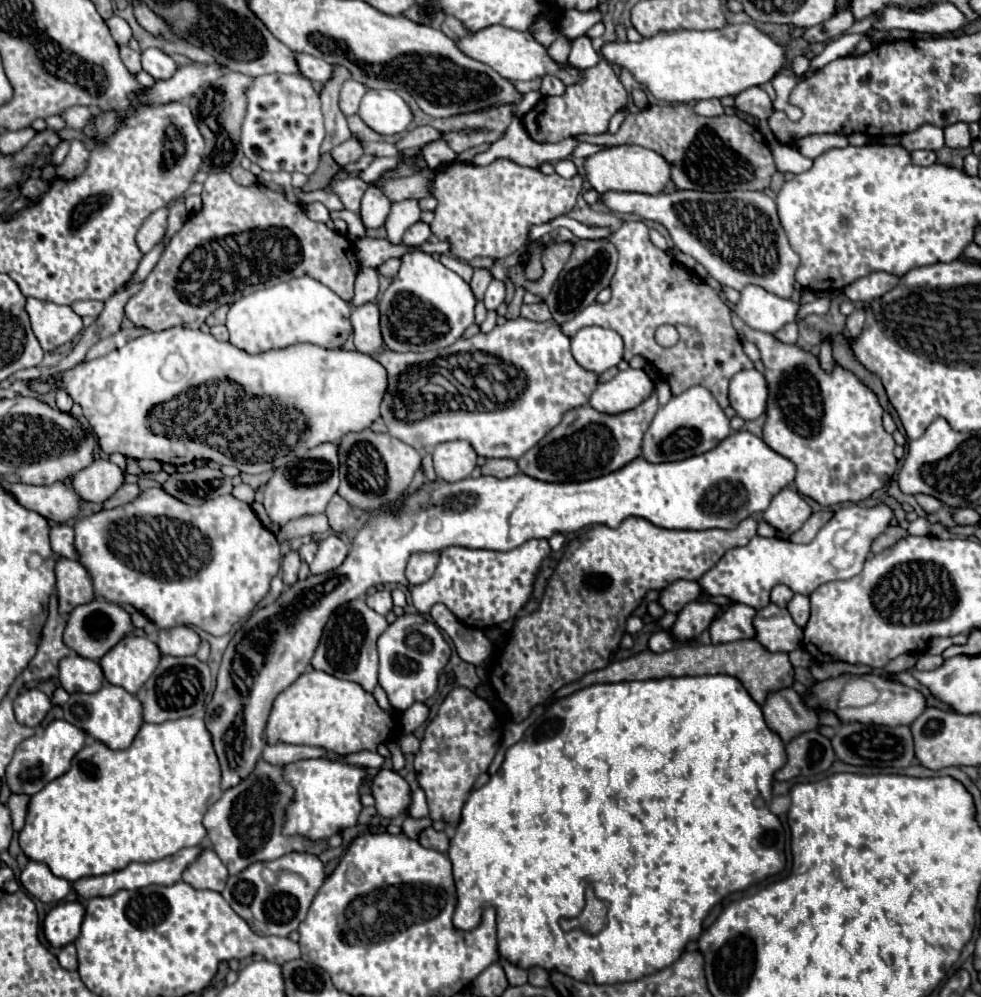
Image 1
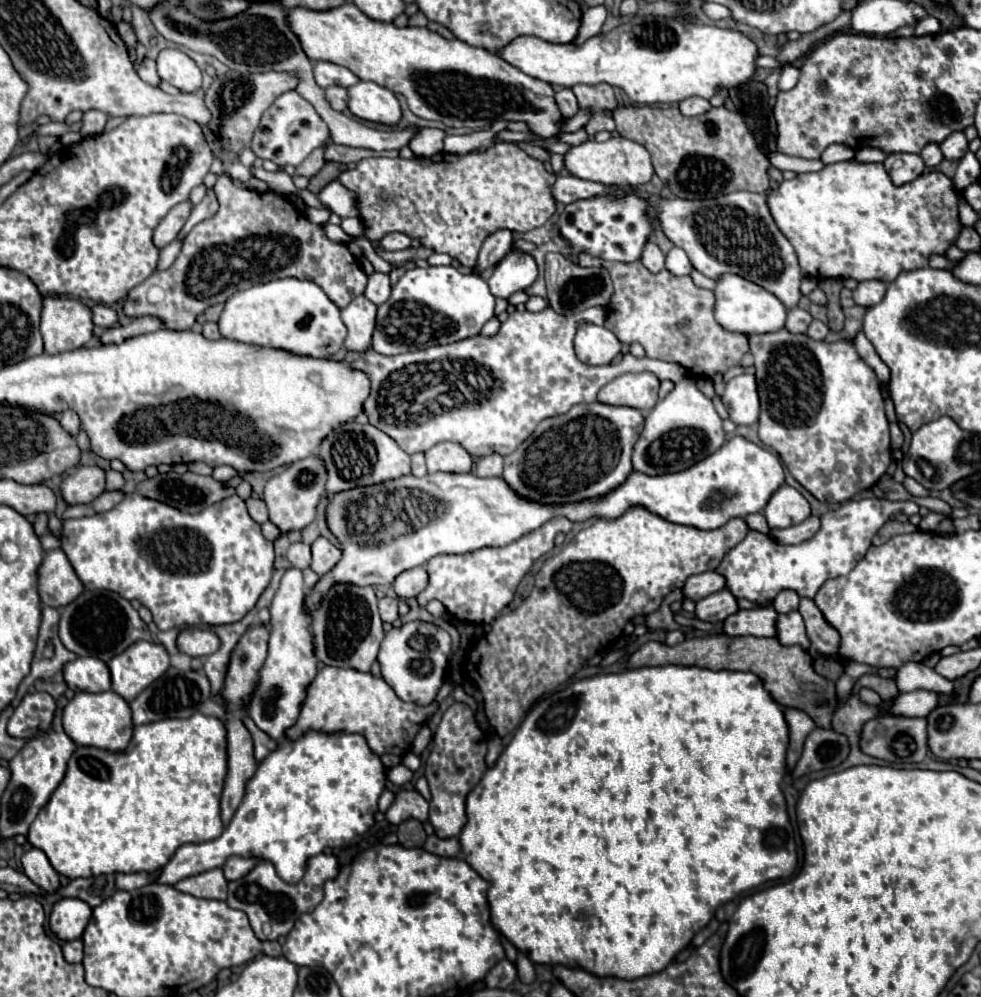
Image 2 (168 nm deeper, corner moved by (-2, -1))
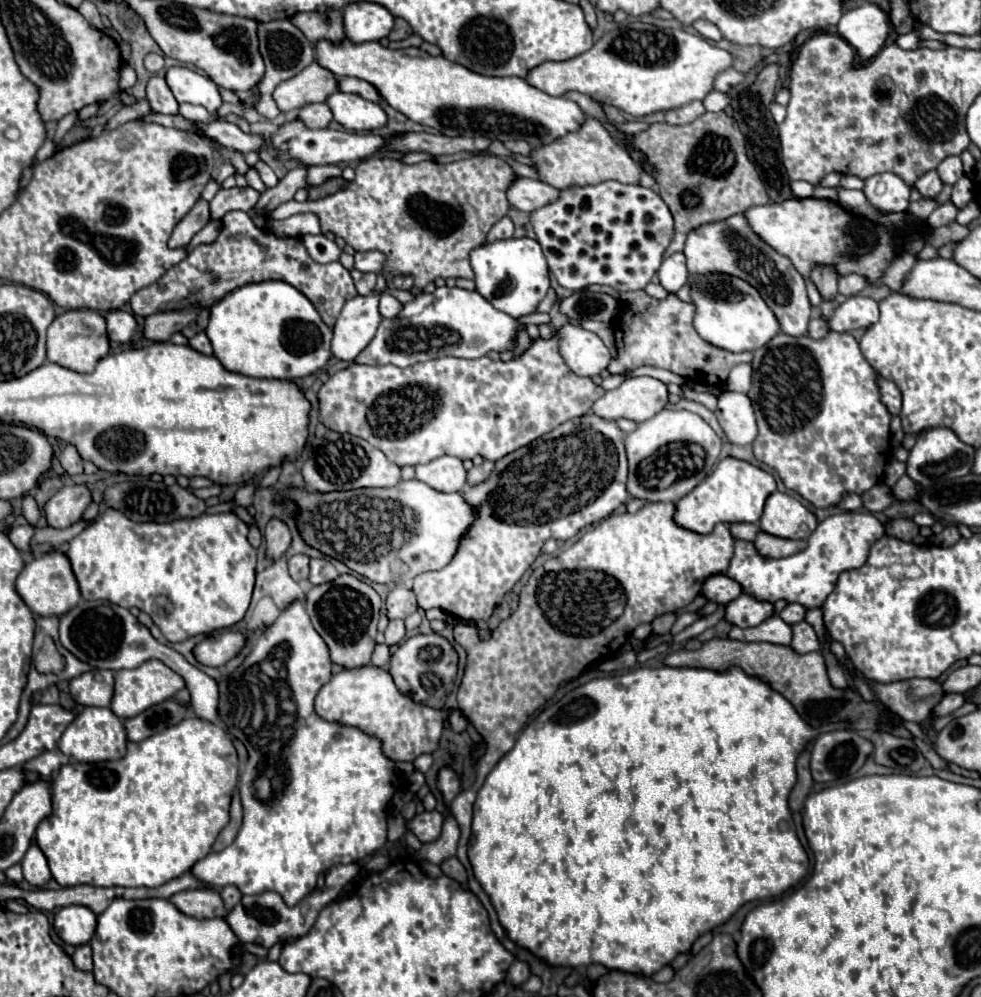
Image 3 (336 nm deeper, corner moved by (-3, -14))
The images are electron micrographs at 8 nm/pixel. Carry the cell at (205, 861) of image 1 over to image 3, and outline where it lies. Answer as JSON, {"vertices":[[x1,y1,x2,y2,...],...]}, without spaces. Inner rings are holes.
{"vertices":[[191,888,185,892,177,892,169,898,183,914,195,918,225,918,227,908,215,888]]}

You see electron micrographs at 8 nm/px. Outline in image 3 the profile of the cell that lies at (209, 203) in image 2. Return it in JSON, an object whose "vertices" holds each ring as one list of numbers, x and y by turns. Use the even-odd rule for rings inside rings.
{"vertices":[[231,188,231,190,219,190,215,194,215,198,209,202,211,206,211,220,221,220,225,212,229,210,243,210,247,212,249,208,253,208,259,200,259,192,255,192,253,188]]}

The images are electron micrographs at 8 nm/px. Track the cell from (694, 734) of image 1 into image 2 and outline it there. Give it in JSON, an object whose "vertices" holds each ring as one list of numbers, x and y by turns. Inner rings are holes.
{"vertices":[[664,665,664,667,638,667,638,669,628,669,628,671,622,671,622,673,602,673,602,675,592,675,592,677,584,677,584,679,576,679,576,681,572,681,572,683,570,683,570,685,568,685,568,687,564,687,564,689,562,689,562,691,556,691,556,693,552,693,552,695,548,695,548,697,542,697,542,699,540,699,540,701,538,701,538,703,536,703,536,705,534,705,534,707,532,707,532,709,530,709,530,713,528,713,528,715,526,715,526,717,524,717,524,721,522,721,522,723,520,723,520,727,518,727,518,729,516,729,516,733,514,733,514,737,512,737,512,741,510,741,510,743,508,743,508,745,506,745,506,749,504,749,504,751,502,751,502,755,500,755,500,757,498,757,498,761,496,761,496,763,494,763,494,767,490,767,490,769,488,769,488,771,486,771,486,773,484,773,484,777,482,777,482,779,480,779,480,783,478,783,478,785,476,785,476,787,474,787,474,789,472,789,472,791,470,791,470,795,468,795,468,799,466,799,466,815,468,815,468,823,466,823,466,825,464,825,464,829,462,829,462,833,460,833,460,843,462,843,462,851,464,851,464,853,466,853,466,861,468,861,468,865,470,865,470,867,472,867,472,869,474,869,474,871,476,871,476,873,480,873,480,875,482,875,482,877,484,877,484,879,486,879,486,881,488,881,488,883,490,883,490,893,488,893,488,903,490,903,490,911,492,911,492,921,494,921,494,925,496,925,496,927,498,927,498,929,500,929,500,931,502,931,502,933,504,933,504,935,506,935,506,937,508,937,508,939,510,939,510,941,512,941,512,943,514,943,514,945,516,945,516,949,520,949,520,951,522,951,522,953,524,953,524,955,526,955,526,957,528,957,528,959,530,959,530,961,532,961,532,963,546,963,546,965,556,965,556,963,562,963,562,965,568,965,568,967,574,967,574,965,576,965,576,967,578,967,578,965,580,965,580,967,584,967,584,969,586,969,586,971,588,971,588,973,594,973,594,975,598,975,598,977,608,977,608,975,612,975,612,977,620,977,620,979,638,979,638,977,644,977,644,975,650,975,650,973,656,973,656,971,662,971,662,969,664,969,664,967,666,967,666,965,668,965,668,963,670,963,670,961,672,961,672,959,674,959,674,957,676,957,676,953,680,953,680,951,682,951,682,949,684,949,684,947,686,947,686,945,688,945,688,943,690,943,690,941,692,941,692,937,694,937,694,935,696,935,696,931,698,931,698,929,700,929,700,927,704,927,704,925,706,925,706,923,708,923,708,921,710,921,710,919,712,919,712,915,714,915,714,911,716,911,716,909,718,909,718,907,720,907,720,905,722,905,722,903,726,903,726,901,732,901,732,899,734,899,734,897,738,897,738,895,740,895,740,893,744,893,744,891,748,891,748,889,754,889,754,887,758,887,758,885,762,885,762,883,766,883,766,881,772,881,772,879,786,879,786,877,790,877,790,875,792,875,792,873,794,873,794,869,796,869,796,865,798,865,798,853,796,853,796,841,794,841,794,829,792,829,792,825,790,825,790,819,788,819,788,825,786,825,786,817,788,817,788,815,786,815,786,799,784,799,784,795,782,795,782,789,780,789,780,783,782,783,782,779,784,779,784,775,786,775,786,749,788,749,788,723,786,723,786,719,784,719,784,709,782,709,782,707,780,707,780,705,778,705,778,703,776,703,776,701,774,701,774,699,772,699,772,695,768,695,768,691,766,691,766,689,764,689,764,683,762,683,762,679,760,679,760,677,758,677,758,675,754,675,754,673,744,673,744,671,726,671,726,669,722,669,722,671,712,671,712,669,702,669,702,667,688,667,688,665]]}

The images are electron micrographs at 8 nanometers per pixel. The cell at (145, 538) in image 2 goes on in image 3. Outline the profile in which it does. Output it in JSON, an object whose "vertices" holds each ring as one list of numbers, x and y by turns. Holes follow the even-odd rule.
{"vertices":[[107,508,89,528,69,542,67,558,85,600,107,600,123,608,139,608,151,616,169,642,183,642,197,634,237,624,253,596,257,550,247,540,249,526,233,512,205,514,197,520,175,522,133,522,123,512]]}

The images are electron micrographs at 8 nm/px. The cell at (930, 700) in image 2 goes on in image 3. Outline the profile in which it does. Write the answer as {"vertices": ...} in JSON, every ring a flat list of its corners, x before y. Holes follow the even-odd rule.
{"vertices":[[945,694,941,698,939,704,935,704,933,708,933,716,947,716,947,714,953,714,957,708,963,706,963,696,961,694]]}

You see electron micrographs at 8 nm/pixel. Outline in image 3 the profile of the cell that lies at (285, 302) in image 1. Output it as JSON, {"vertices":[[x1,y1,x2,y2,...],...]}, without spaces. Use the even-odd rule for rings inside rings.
{"vertices":[[261,282,237,288,211,308,207,336,219,362,249,378,297,380,323,370,331,360,333,330,321,320,311,300,287,282]]}

